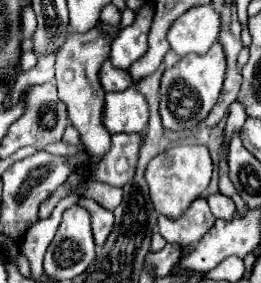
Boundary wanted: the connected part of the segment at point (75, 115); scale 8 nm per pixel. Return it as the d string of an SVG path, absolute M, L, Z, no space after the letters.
M93 28L86 34L68 32L64 44L56 50L56 86L58 96L68 106L68 118L74 128L80 132L80 138L90 154L90 162L96 162L110 148L110 134L104 128L104 90L100 84L100 68L104 60L110 56L112 36L108 32L100 32Z

